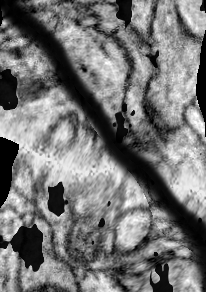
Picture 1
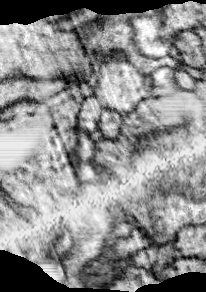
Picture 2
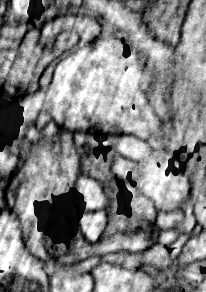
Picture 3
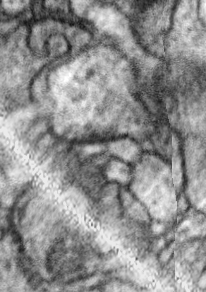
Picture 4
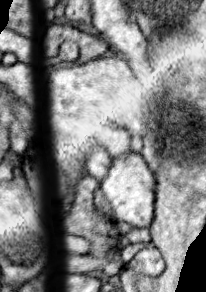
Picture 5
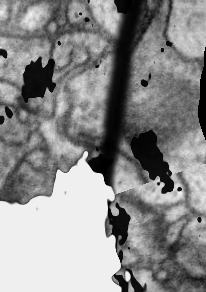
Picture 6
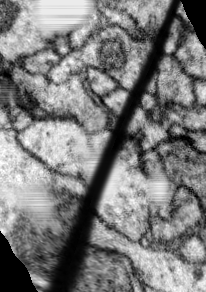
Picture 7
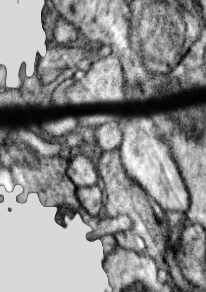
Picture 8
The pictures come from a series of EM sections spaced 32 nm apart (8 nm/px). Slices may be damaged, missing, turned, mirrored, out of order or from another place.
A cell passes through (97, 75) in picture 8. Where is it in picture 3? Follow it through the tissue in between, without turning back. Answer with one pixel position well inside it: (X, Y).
(100, 88)

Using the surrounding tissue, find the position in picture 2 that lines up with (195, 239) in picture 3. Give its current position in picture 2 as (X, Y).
(184, 56)

